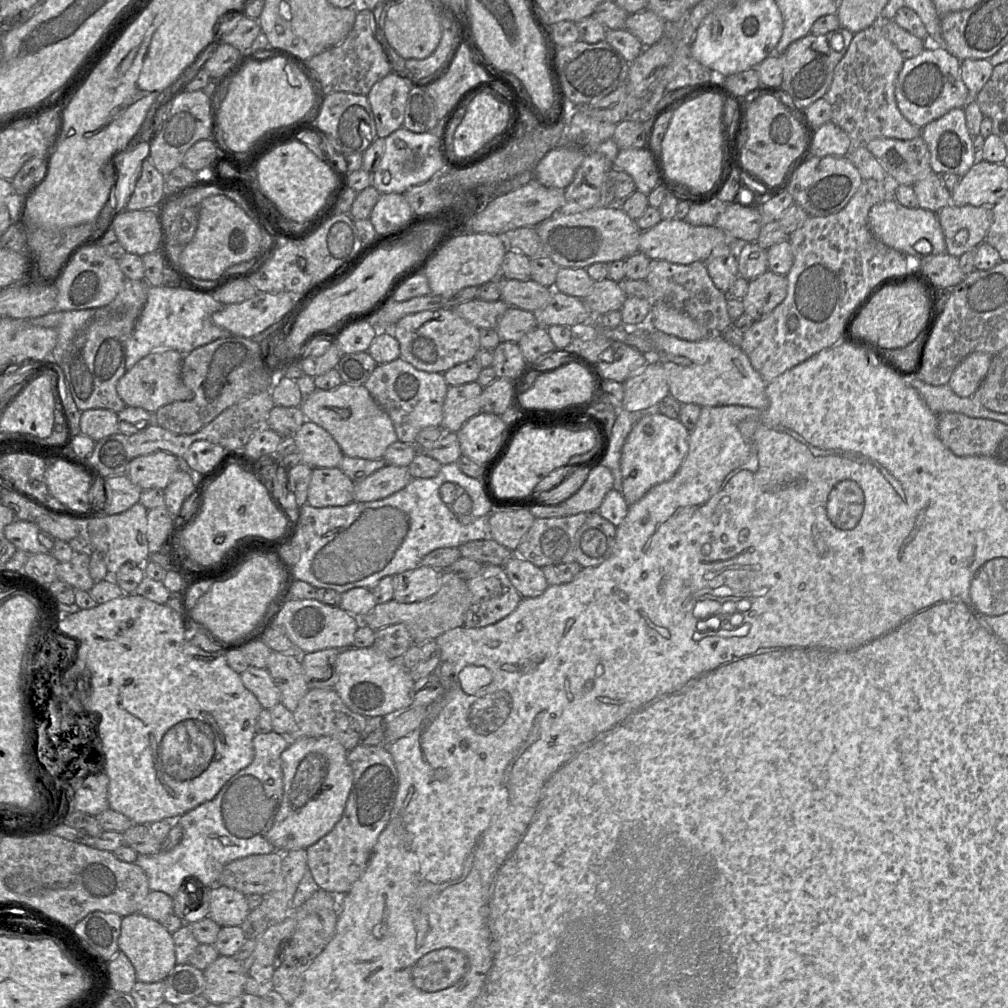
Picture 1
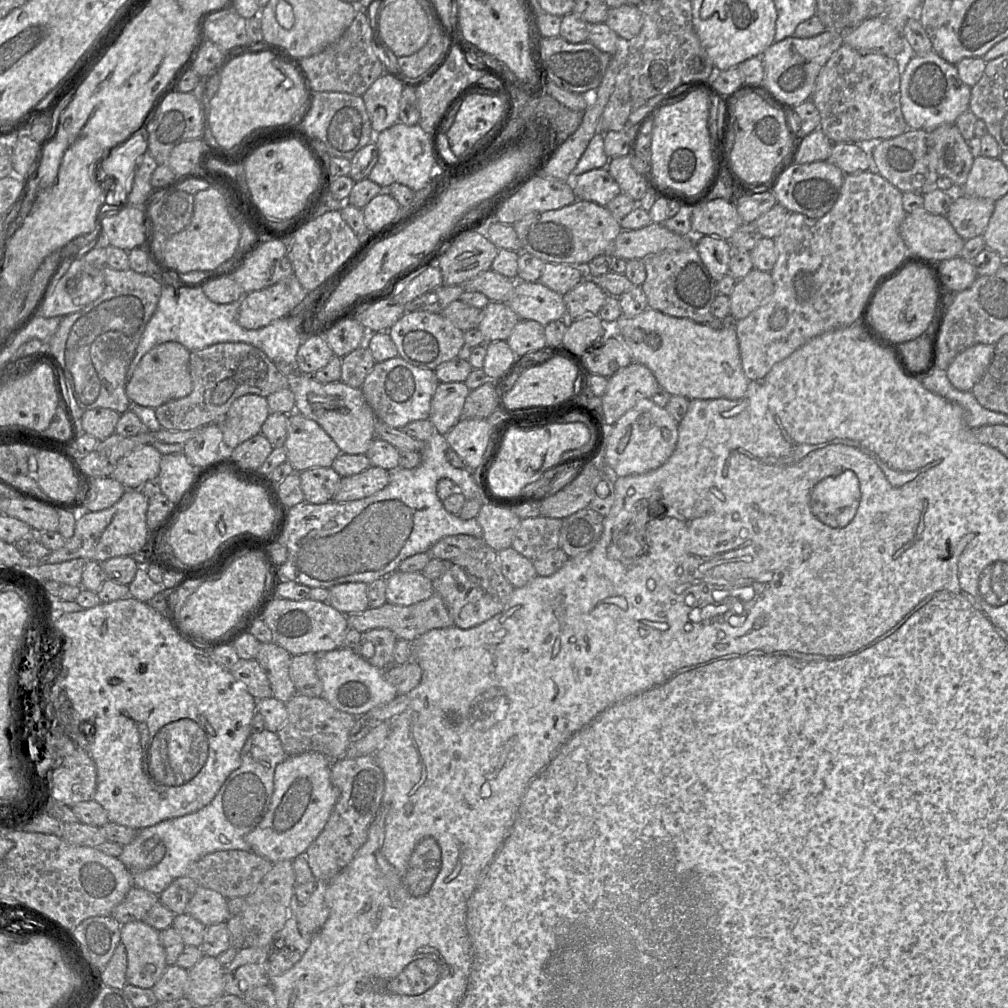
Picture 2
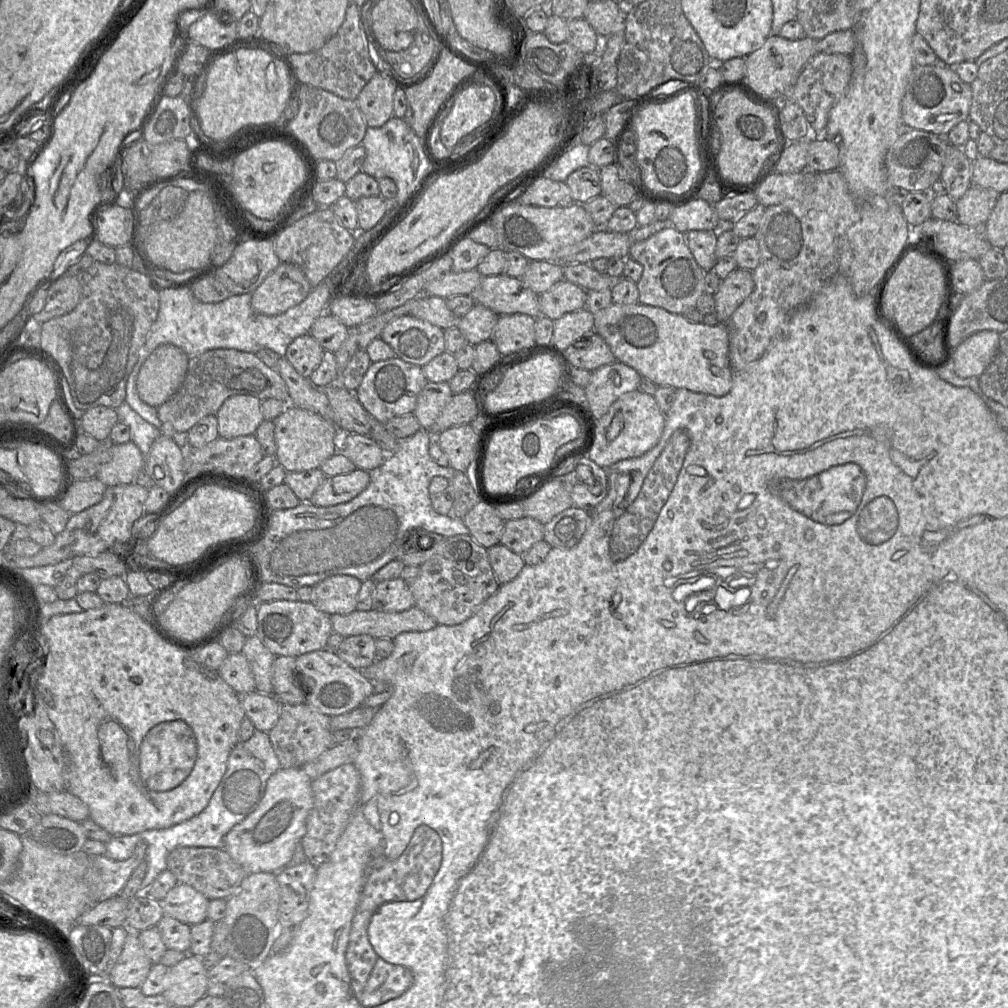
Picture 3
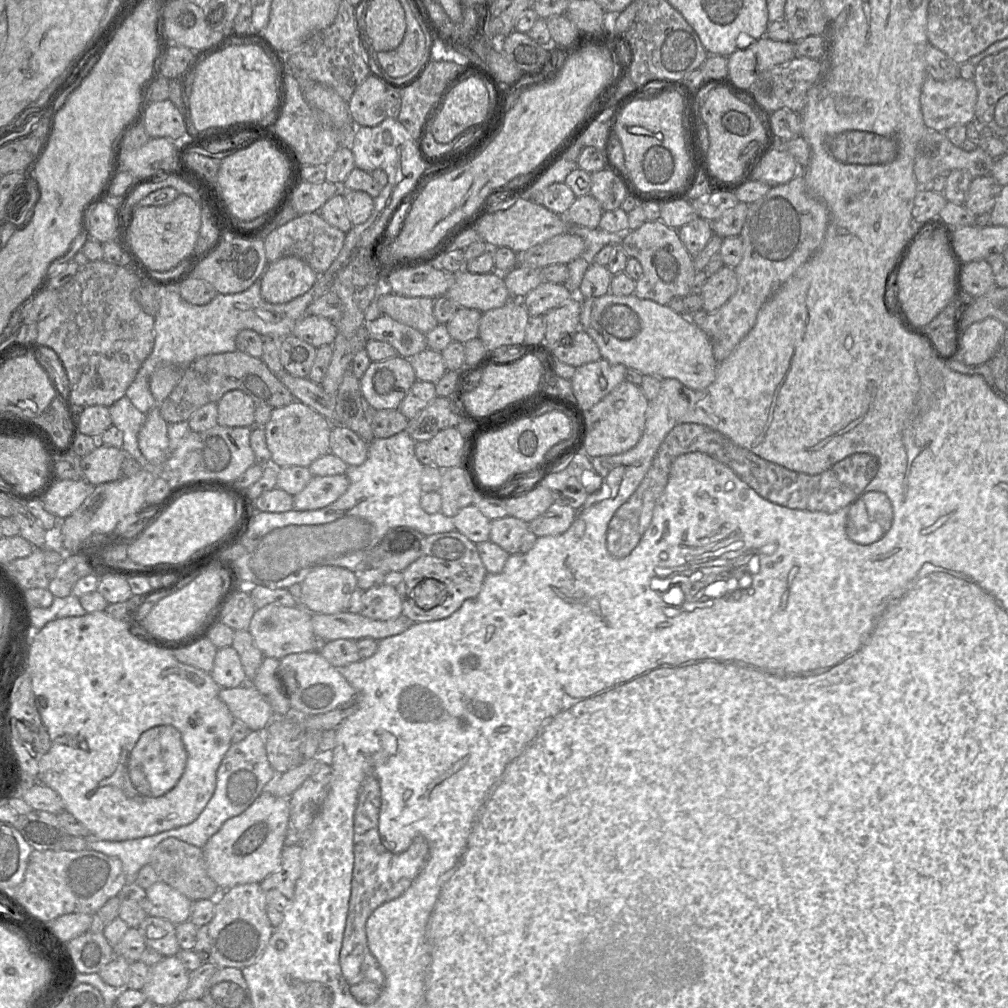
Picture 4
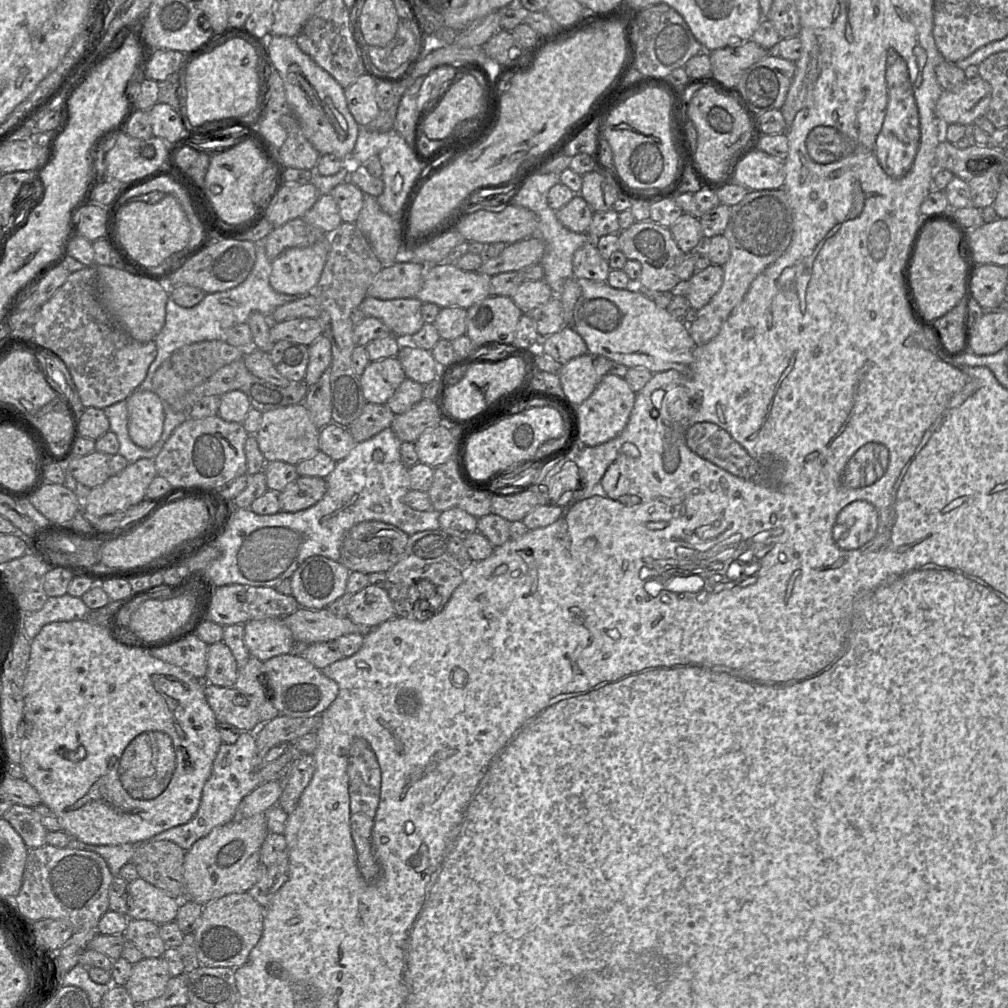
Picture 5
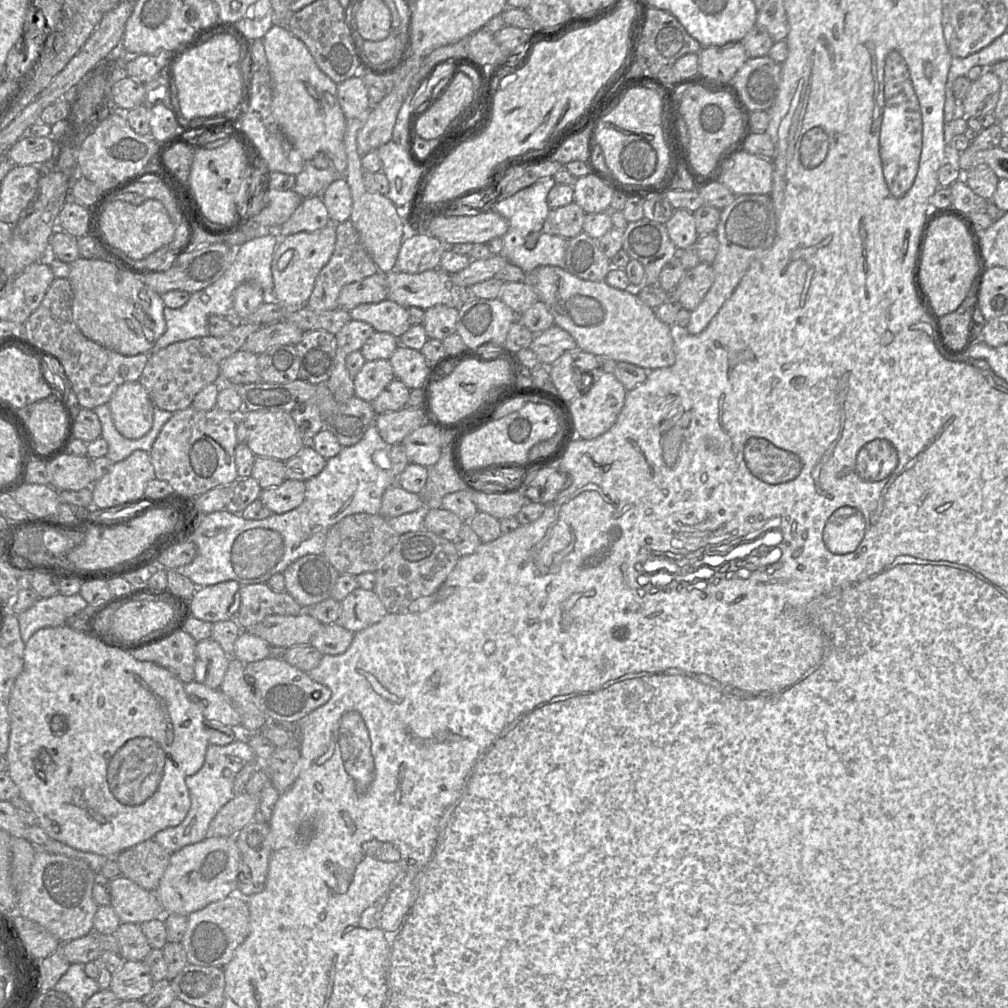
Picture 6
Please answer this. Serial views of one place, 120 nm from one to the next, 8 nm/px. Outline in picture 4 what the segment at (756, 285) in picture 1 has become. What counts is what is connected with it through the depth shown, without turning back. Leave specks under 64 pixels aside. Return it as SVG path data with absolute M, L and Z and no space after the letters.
M729 266L708 276L701 293L703 308L709 314L724 305L737 290L737 277Z

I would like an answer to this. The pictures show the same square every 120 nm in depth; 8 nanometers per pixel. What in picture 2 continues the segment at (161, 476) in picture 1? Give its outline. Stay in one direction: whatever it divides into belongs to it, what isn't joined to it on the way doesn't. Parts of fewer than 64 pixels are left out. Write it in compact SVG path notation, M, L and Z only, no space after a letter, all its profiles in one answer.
M153 445L138 446L119 459L111 477L126 489L140 490L147 480L158 477L161 457Z

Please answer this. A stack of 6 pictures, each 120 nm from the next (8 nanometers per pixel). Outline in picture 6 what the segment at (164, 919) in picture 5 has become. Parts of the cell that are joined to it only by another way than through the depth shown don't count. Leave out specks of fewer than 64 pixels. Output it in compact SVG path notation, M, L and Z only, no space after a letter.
M124 876L109 881L109 892L111 906L121 923L140 925L165 915L154 891L145 890Z

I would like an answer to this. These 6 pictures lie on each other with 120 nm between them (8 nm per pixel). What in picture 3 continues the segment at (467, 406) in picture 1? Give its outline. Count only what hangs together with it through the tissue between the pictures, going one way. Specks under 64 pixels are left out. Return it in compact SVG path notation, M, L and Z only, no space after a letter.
M427 382L417 397L413 415L422 429L431 430L435 420L450 402L454 393L448 382Z

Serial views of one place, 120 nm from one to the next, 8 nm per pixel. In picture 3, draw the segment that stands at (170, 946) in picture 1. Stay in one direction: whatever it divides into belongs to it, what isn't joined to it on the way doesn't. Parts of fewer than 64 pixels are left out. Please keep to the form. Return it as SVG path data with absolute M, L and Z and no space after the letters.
M129 931L122 952L110 971L110 983L116 988L140 988L152 967L151 960L139 943L137 932Z

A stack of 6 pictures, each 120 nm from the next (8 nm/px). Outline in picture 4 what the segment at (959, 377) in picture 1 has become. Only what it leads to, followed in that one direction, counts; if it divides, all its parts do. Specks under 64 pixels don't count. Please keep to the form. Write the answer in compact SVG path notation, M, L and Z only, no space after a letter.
M992 317L971 324L964 329L959 358L968 366L988 362L1000 346L1005 330L1006 326Z

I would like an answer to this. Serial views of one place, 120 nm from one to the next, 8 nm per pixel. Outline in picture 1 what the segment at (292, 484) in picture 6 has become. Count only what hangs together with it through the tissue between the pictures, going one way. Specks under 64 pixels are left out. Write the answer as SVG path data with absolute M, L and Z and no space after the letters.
M386 465L355 483L354 501L369 502L386 498L403 489L411 480L407 467Z

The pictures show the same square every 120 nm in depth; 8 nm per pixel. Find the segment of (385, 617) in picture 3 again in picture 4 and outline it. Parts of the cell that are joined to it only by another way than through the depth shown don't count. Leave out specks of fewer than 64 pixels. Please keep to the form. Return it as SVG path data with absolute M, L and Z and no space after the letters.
M348 611L335 614L312 614L315 636L327 641L338 639L357 641L361 638L379 641L406 631L414 623L404 615L390 620L374 620L360 613Z

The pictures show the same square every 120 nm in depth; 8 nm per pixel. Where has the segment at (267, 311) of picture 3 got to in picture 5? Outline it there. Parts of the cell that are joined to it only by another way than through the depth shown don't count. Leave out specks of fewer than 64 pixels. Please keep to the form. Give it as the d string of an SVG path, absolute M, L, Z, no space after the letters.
M326 241L286 249L272 260L270 286L281 294L306 294L317 285L326 260Z

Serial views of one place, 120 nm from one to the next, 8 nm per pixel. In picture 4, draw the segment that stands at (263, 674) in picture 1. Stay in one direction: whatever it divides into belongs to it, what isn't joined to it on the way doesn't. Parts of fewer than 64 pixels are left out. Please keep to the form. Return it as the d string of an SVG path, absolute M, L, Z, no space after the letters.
M232 646L217 650L210 674L220 688L236 688L246 683L239 654Z

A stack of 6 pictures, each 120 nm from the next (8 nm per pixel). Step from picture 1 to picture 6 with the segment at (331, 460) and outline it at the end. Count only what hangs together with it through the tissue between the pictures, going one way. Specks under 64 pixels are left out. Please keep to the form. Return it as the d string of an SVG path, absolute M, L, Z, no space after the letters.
M244 411L240 418L248 430L246 444L255 456L285 462L307 444L288 411Z

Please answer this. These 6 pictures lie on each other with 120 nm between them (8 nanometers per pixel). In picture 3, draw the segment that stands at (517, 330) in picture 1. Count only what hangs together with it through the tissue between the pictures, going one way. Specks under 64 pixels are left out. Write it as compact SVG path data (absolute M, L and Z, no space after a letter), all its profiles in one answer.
M475 304L466 315L459 319L457 327L469 344L477 345L491 338L498 318L499 315L488 307Z

